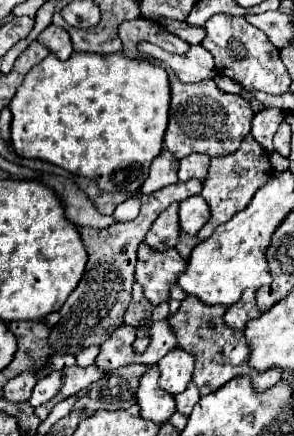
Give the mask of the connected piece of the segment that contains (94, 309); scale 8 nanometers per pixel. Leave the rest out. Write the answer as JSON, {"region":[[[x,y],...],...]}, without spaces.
{"region":[[[187,181],[167,185],[151,195],[141,197],[141,213],[137,219],[127,223],[113,223],[107,229],[87,229],[81,227],[81,239],[89,253],[87,269],[77,289],[69,295],[65,305],[61,307],[61,321],[53,327],[51,345],[55,353],[79,353],[89,345],[101,345],[109,339],[109,335],[123,325],[123,313],[131,301],[131,287],[135,283],[135,261],[137,247],[141,245],[151,223],[163,213],[171,203],[181,203],[187,197],[199,195],[203,189],[203,181]]]}

